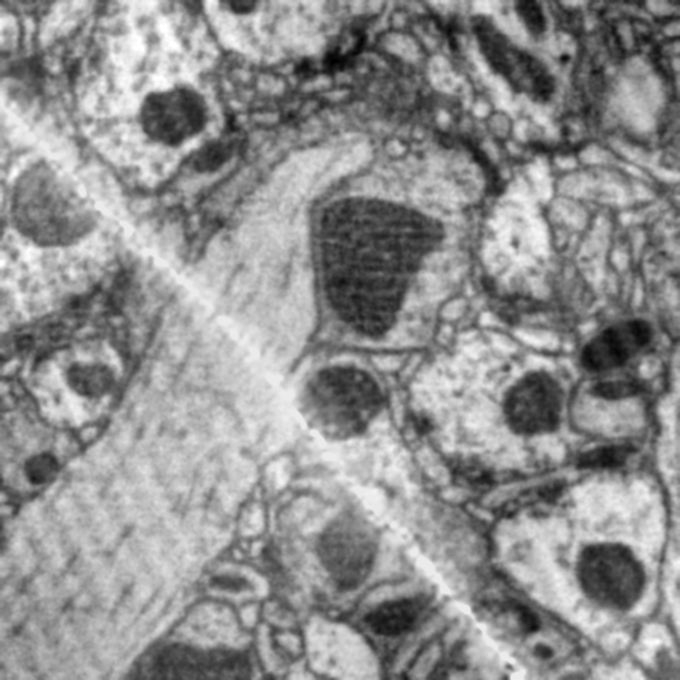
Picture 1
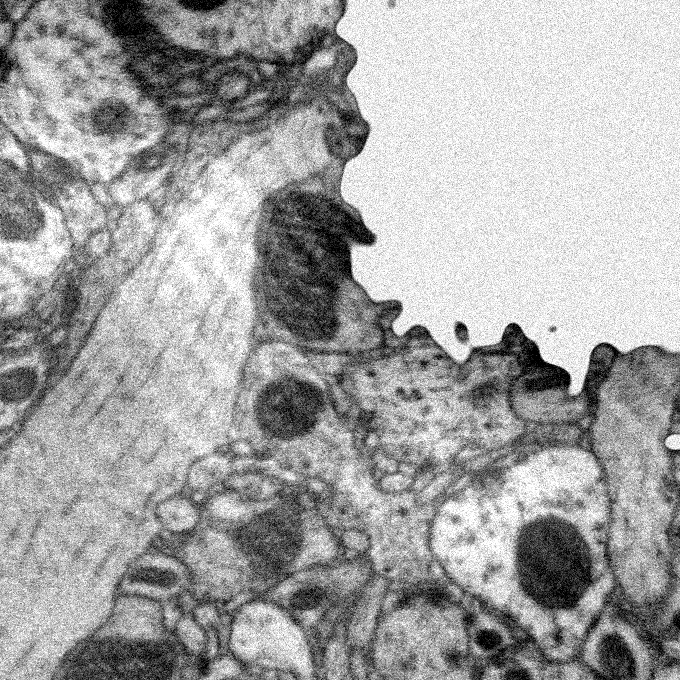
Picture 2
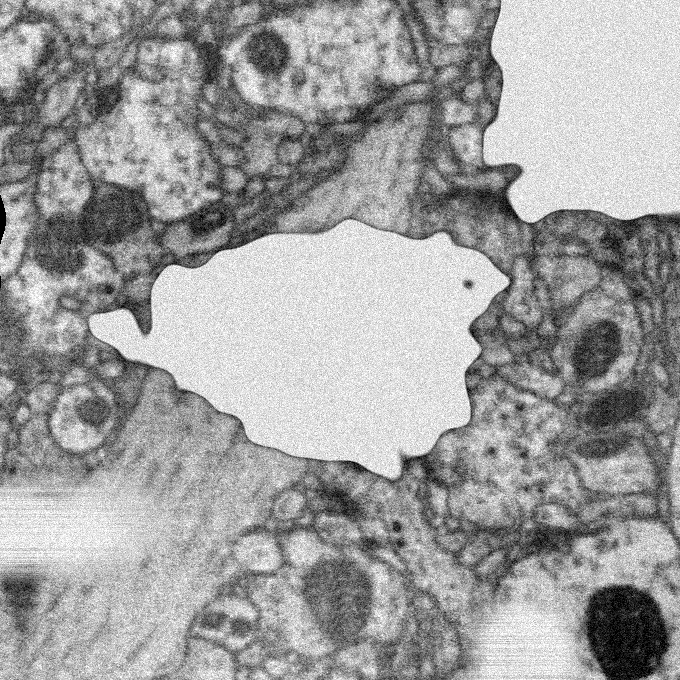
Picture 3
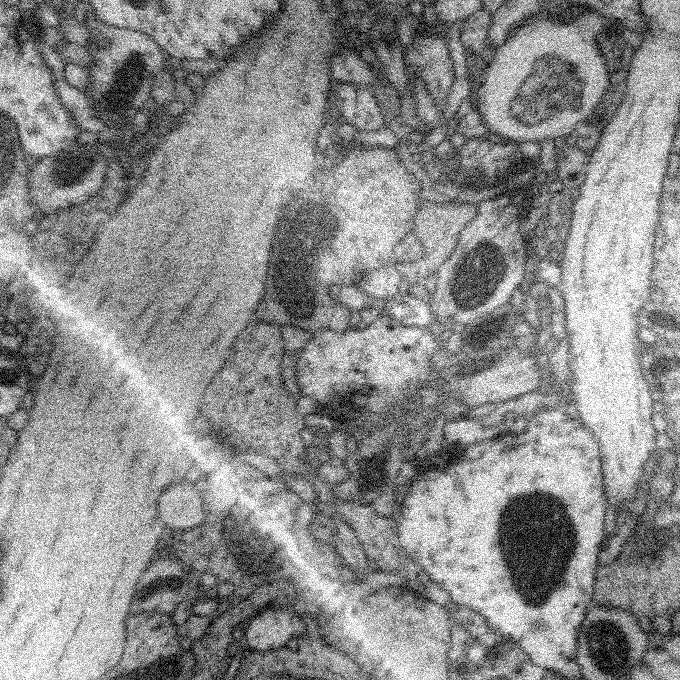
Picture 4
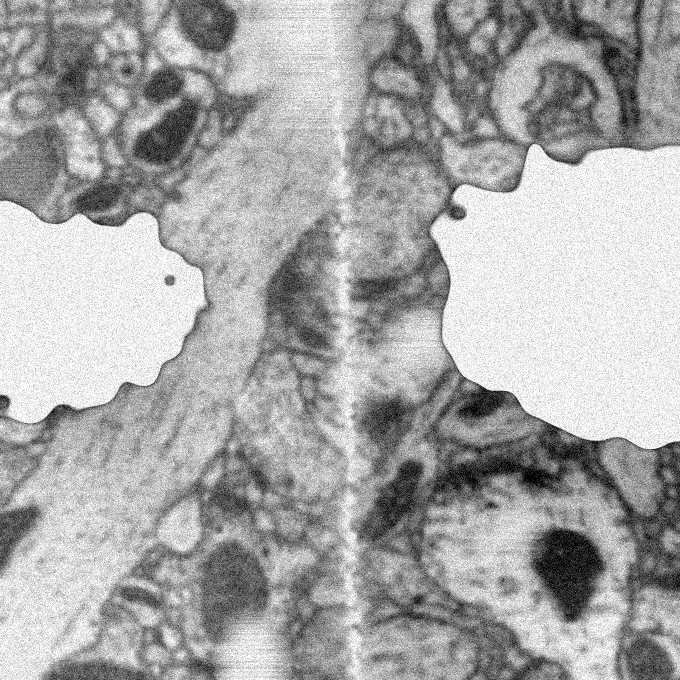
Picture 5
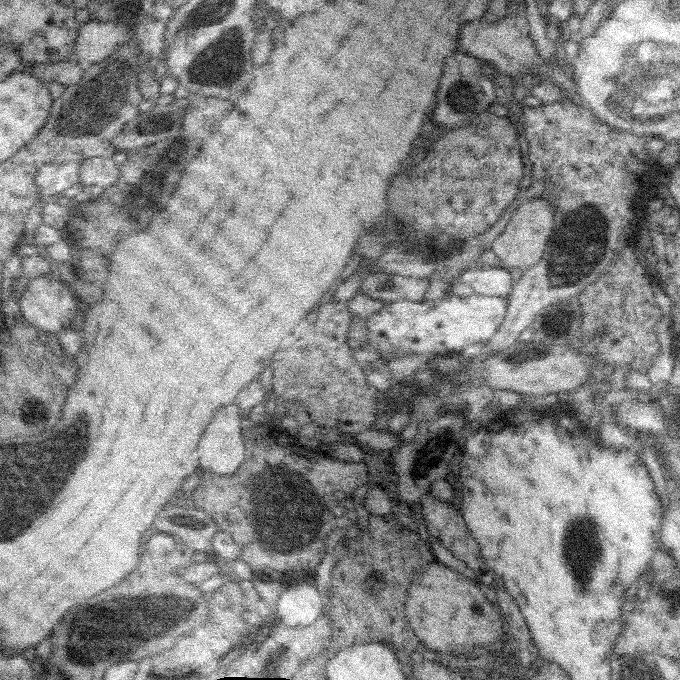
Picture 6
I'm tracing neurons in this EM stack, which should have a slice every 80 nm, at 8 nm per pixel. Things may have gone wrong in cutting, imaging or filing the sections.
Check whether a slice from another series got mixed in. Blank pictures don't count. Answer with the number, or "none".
none

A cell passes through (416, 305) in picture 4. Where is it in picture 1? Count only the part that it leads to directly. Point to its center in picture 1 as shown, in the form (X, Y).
(542, 339)

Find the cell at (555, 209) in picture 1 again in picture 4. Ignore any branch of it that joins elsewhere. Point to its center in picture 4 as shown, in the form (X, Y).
(439, 227)

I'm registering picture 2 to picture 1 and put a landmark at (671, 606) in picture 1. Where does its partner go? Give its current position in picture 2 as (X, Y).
(616, 589)

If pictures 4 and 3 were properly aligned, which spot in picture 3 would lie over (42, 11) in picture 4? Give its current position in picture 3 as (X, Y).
(183, 91)

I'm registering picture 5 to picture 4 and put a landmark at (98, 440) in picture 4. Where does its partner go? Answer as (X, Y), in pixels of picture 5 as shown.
(114, 464)

